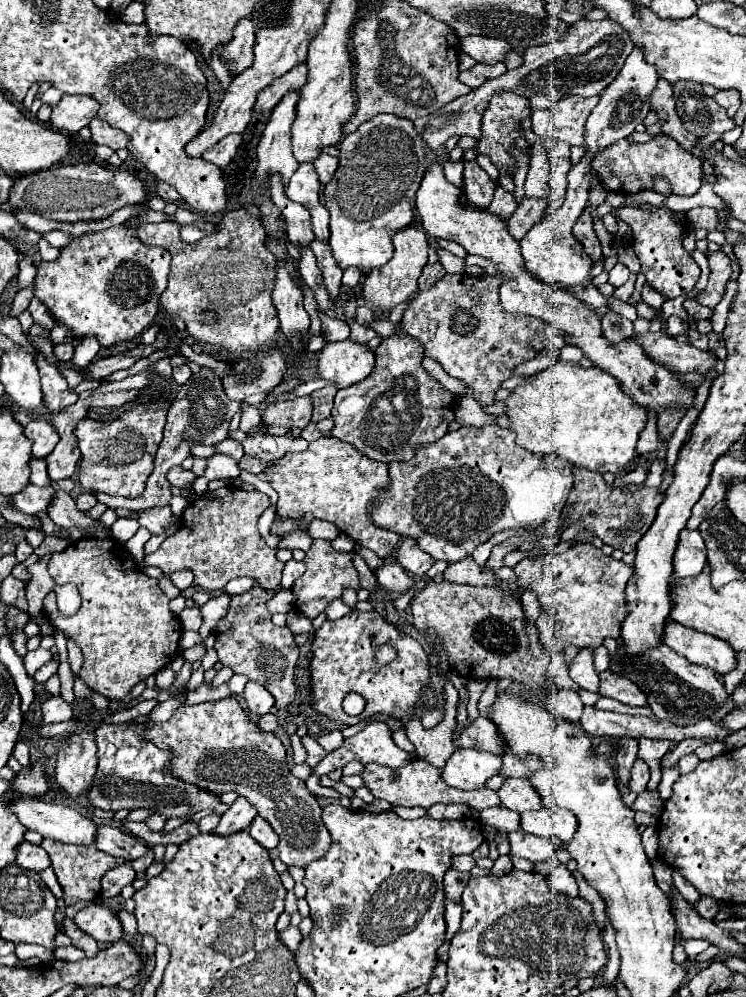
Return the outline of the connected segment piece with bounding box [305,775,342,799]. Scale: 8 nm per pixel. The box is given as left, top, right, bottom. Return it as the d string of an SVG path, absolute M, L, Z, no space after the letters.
M311 775L305 783L308 790L313 795L324 796L327 798L335 798L335 799L340 799L342 797L342 795L340 795L340 793L338 793L333 788L321 786L319 783L319 777L316 775Z

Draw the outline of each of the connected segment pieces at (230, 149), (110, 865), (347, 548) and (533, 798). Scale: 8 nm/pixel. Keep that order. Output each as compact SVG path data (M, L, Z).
M228 135L218 145L204 151L202 159L206 159L206 161L218 165L220 169L224 169L230 163L230 159L236 155L236 149L238 149L240 141L242 141L242 135Z
M44 839L40 843L46 853L50 855L52 861L52 869L58 877L58 883L64 889L64 901L66 905L74 905L78 901L90 901L94 897L100 895L100 879L104 877L106 871L118 867L124 863L124 859L106 855L102 851L98 851L94 845L86 845L86 847L78 847L78 845L66 845L66 843L58 843L54 839Z
M340 534L339 537L335 538L331 542L332 547L336 551L340 552L351 552L354 550L354 541L350 539L350 537L346 537L346 535Z
M506 779L506 783L498 789L498 795L502 799L502 805L516 813L544 807L542 795L530 787L528 779Z

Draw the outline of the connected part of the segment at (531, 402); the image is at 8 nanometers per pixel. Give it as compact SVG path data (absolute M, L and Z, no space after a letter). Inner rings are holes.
M554 361L546 371L534 375L532 381L520 385L506 399L508 417L512 421L512 431L518 435L516 443L532 453L552 453L568 459L572 465L596 471L612 473L614 477L624 477L628 467L640 457L636 451L636 441L648 423L648 411L638 407L630 395L626 395L610 373L598 367L580 367L576 363Z

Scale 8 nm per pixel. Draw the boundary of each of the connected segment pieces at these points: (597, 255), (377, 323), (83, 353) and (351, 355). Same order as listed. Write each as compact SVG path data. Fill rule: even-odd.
M588 209L578 217L578 221L576 221L576 225L574 225L572 233L582 241L584 251L586 251L594 261L602 259L600 241L598 241L596 233L594 233L594 217L592 217L592 213L590 213Z
M374 320L372 323L367 325L368 328L376 331L379 335L387 338L393 335L396 331L396 327L393 323L386 320Z
M94 335L84 337L82 343L76 345L76 349L74 349L74 355L72 355L72 361L70 361L72 367L88 367L90 361L98 355L98 351L100 351L100 345L98 345L96 337Z
M350 339L326 343L318 357L318 375L338 389L364 381L374 369L374 353L368 345Z

